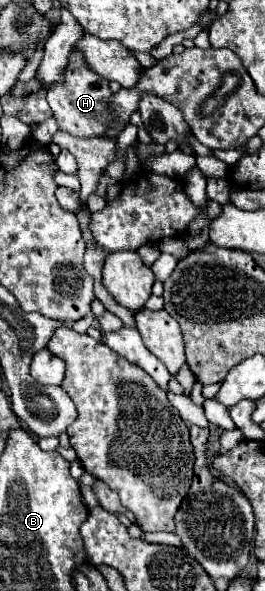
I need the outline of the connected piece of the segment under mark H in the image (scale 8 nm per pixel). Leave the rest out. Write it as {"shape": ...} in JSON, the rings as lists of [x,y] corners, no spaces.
{"shape":[[[78,51],[70,53],[70,61],[64,73],[64,81],[54,85],[48,91],[48,105],[54,111],[54,117],[58,121],[58,127],[70,135],[76,137],[100,137],[106,129],[108,129],[108,121],[110,121],[110,111],[108,111],[108,101],[110,101],[110,89],[108,89],[108,81],[102,79],[98,73],[90,71],[82,59],[82,55],[78,55]]]}

